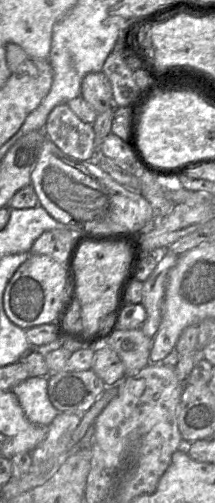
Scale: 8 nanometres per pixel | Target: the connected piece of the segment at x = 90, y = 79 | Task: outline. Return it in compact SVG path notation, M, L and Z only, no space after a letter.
M102 71L83 78L81 96L98 114L114 108L111 84Z

